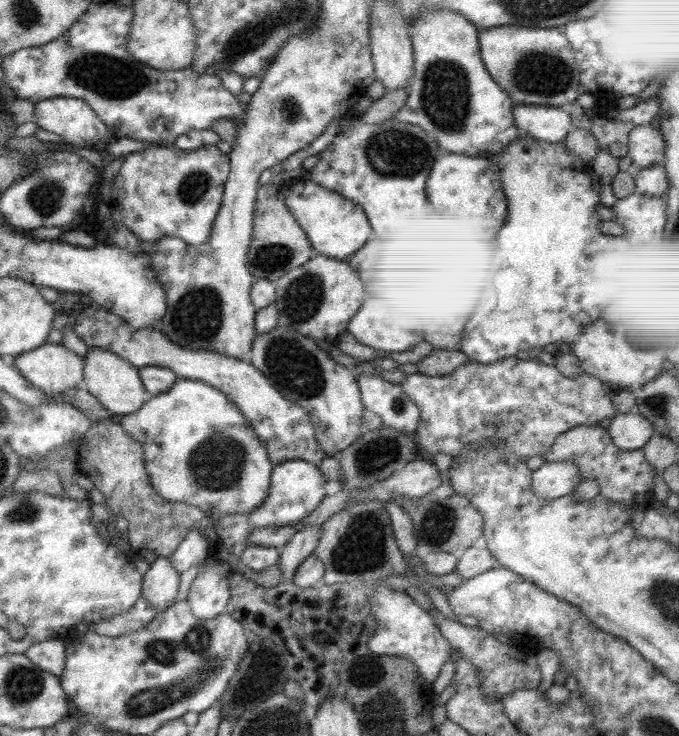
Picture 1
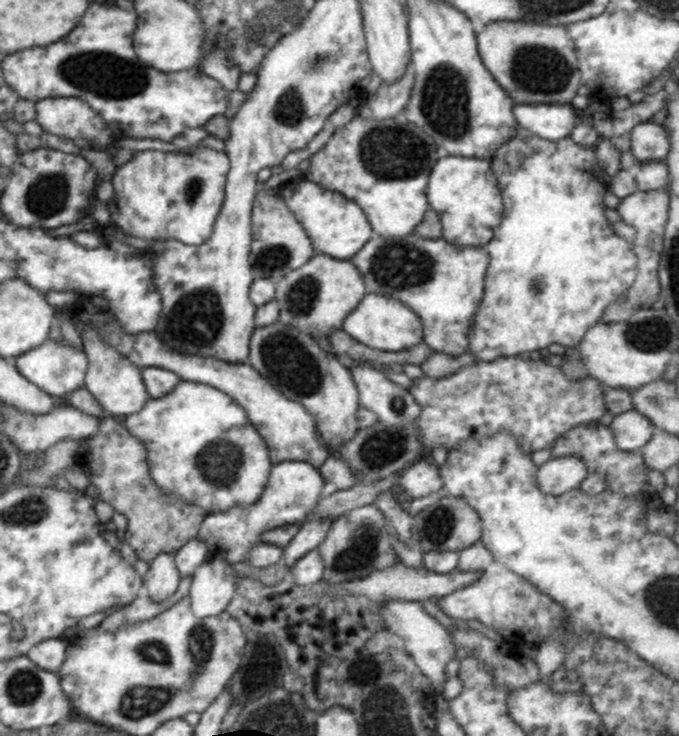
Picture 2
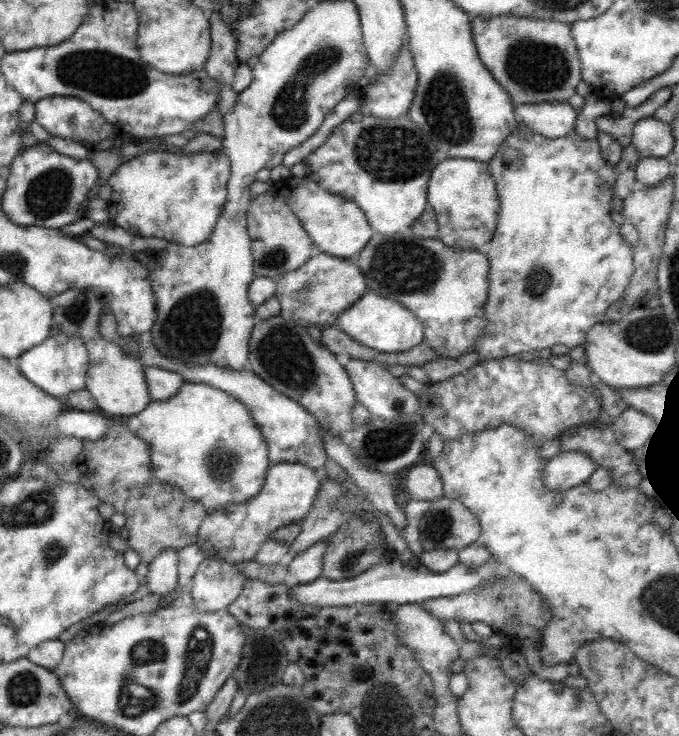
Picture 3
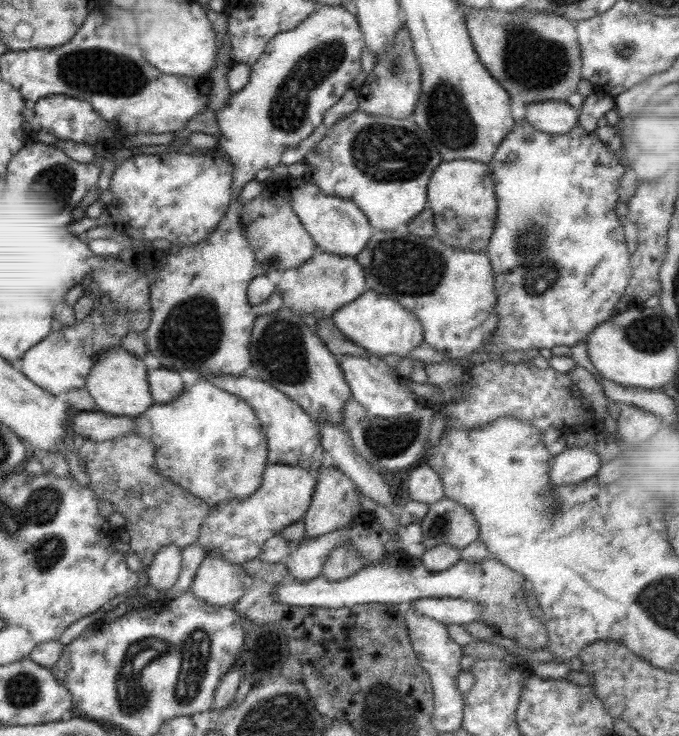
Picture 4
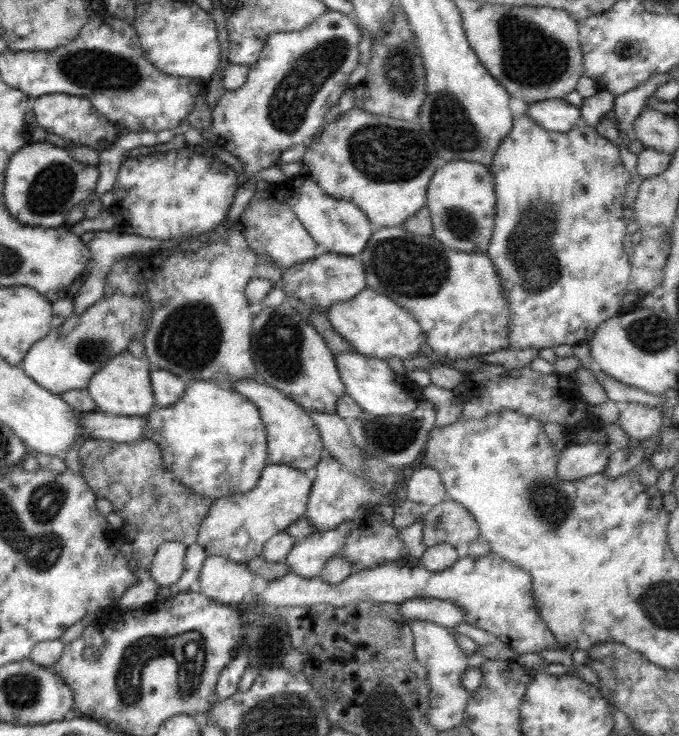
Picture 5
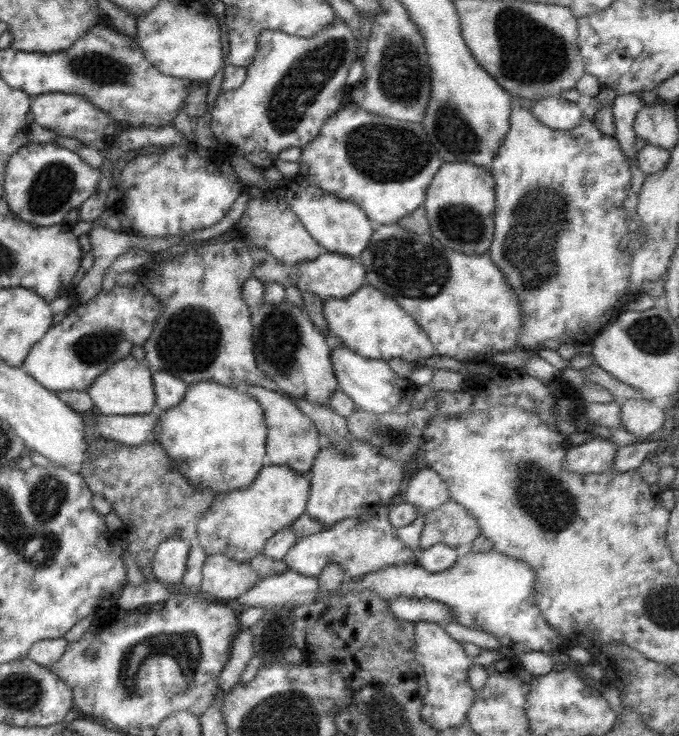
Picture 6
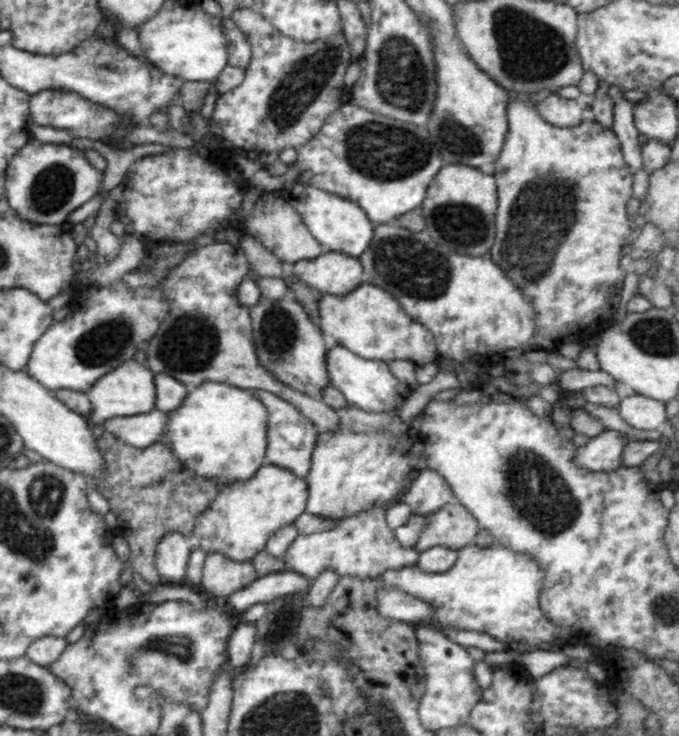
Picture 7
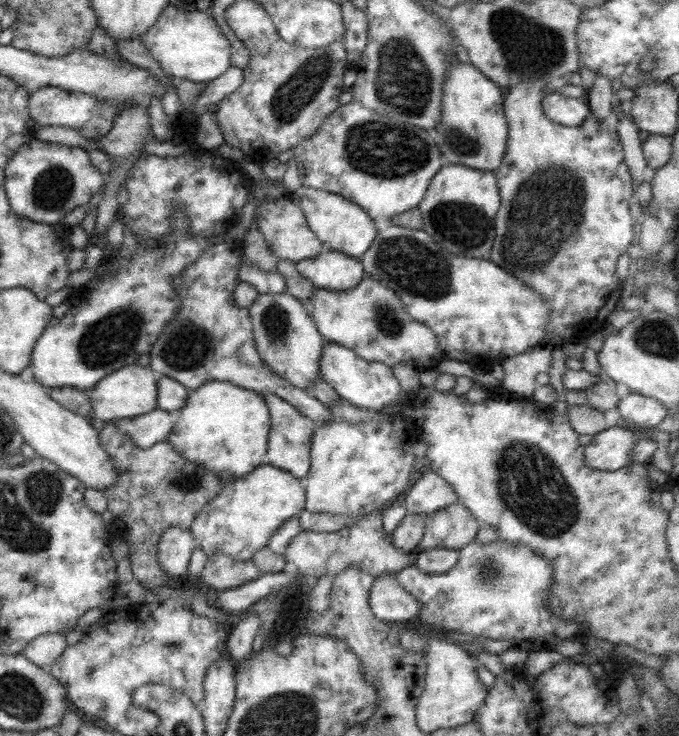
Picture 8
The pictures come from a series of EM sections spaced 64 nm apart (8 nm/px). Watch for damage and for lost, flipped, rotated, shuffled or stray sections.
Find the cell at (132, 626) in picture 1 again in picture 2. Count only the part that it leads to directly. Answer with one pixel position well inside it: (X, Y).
(141, 610)

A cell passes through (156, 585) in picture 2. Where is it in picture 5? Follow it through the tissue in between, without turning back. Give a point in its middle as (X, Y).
(169, 563)

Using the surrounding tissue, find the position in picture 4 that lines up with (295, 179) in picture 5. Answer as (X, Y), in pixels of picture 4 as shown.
(295, 179)

